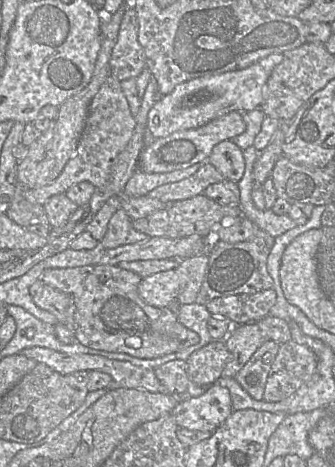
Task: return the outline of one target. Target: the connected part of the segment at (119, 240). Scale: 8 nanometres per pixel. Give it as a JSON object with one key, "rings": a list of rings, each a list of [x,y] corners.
{"rings":[[[119,208],[111,217],[107,232],[99,242],[99,247],[113,249],[147,239],[146,234],[133,227],[132,221],[128,214],[122,208]]]}

